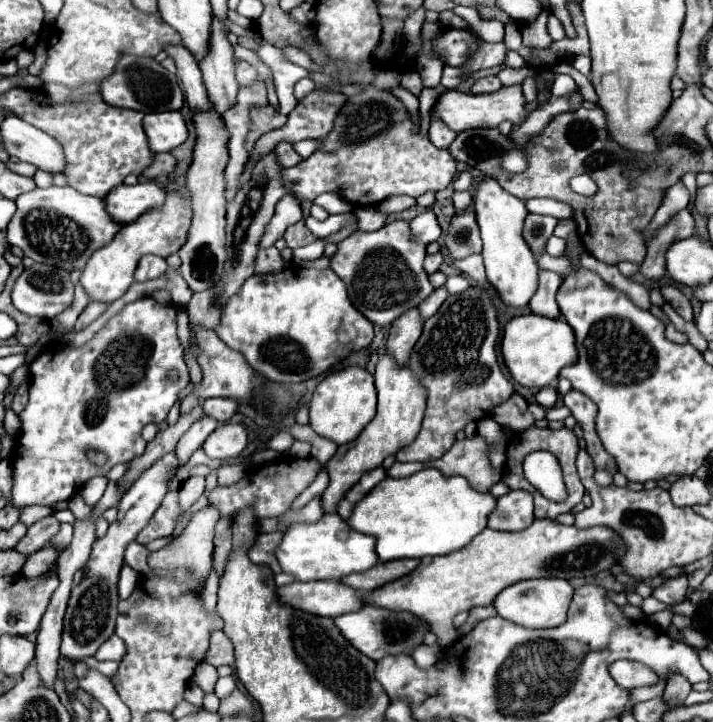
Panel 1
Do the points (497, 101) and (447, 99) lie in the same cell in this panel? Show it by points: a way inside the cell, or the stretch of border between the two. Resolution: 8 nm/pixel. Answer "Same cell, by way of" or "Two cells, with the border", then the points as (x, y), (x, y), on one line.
Same cell, by way of (472, 102)

